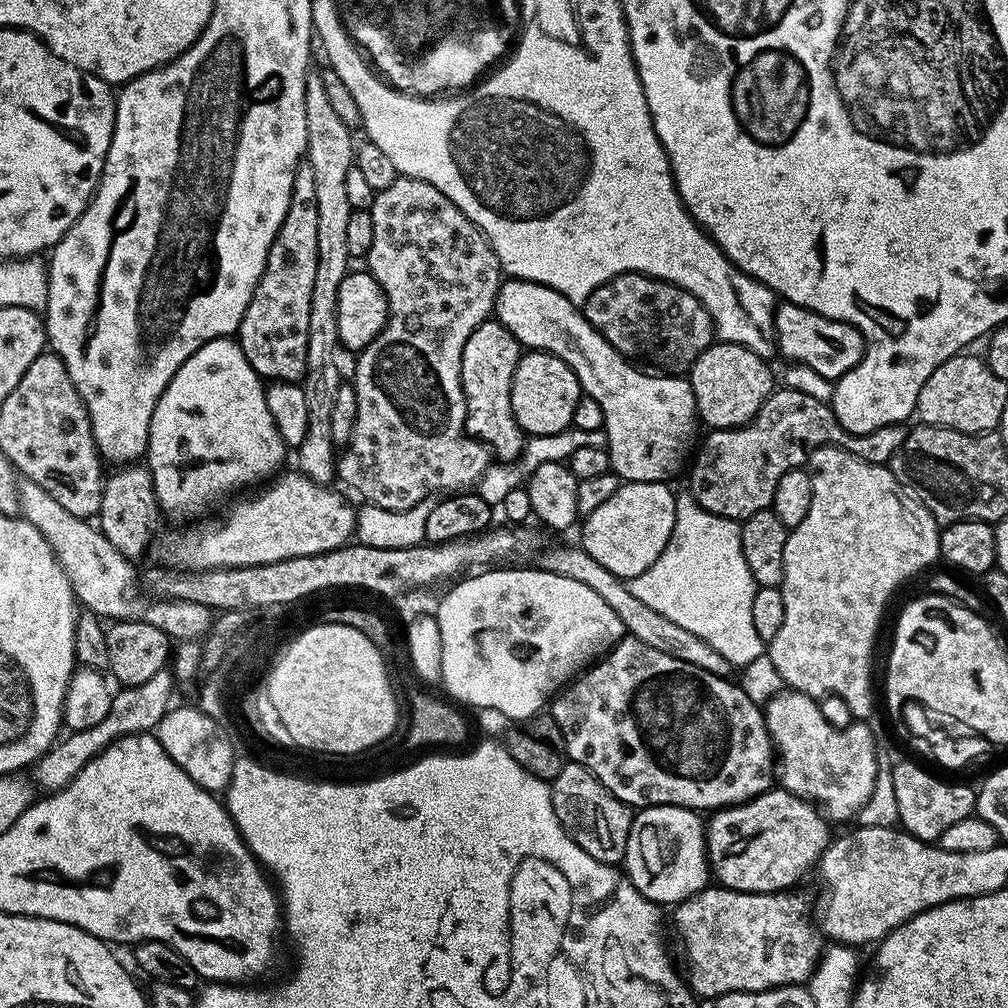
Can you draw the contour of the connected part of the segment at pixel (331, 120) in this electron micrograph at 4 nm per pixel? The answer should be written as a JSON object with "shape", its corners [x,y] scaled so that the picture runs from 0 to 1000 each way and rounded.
{"shape":[[[310,73],[304,78],[304,162],[312,169],[312,186],[315,196],[315,268],[312,268],[312,288],[308,296],[308,323],[306,324],[306,368],[300,374],[300,384],[304,391],[304,435],[300,435],[300,442],[293,445],[293,463],[299,472],[306,472],[313,480],[328,481],[334,475],[333,457],[335,441],[329,438],[327,431],[327,414],[331,408],[331,395],[339,380],[337,374],[337,349],[339,342],[335,331],[334,298],[335,284],[344,276],[347,269],[347,255],[343,248],[343,232],[345,218],[351,209],[347,204],[347,196],[343,193],[343,169],[351,166],[349,159],[350,128],[335,117],[331,105],[327,105],[323,89],[319,86],[319,74]]]}

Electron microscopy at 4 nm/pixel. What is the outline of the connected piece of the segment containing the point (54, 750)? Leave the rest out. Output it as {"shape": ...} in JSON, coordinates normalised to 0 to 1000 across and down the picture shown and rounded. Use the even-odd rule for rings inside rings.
{"shape":[[[164,663],[161,666],[153,669],[149,675],[143,677],[141,681],[126,681],[118,684],[111,691],[109,704],[107,705],[104,712],[95,720],[91,720],[91,722],[85,722],[77,725],[72,725],[68,727],[67,732],[63,733],[63,731],[56,738],[49,743],[47,749],[41,750],[39,754],[37,754],[35,760],[33,761],[34,772],[33,775],[35,779],[39,782],[44,782],[43,785],[54,787],[60,785],[63,781],[65,781],[69,775],[74,772],[77,767],[90,755],[93,751],[95,751],[100,744],[103,742],[107,742],[108,739],[114,737],[122,730],[127,729],[135,729],[139,726],[152,725],[153,721],[155,721],[158,717],[159,719],[162,717],[162,714],[166,711],[168,707],[171,696],[169,696],[169,692],[171,690],[171,685],[175,681],[174,672],[170,666],[170,664]]]}

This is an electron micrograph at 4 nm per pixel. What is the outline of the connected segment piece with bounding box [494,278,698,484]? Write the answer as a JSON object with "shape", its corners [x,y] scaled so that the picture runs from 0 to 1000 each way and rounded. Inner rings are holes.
{"shape":[[[501,277],[492,293],[490,313],[521,346],[547,349],[567,364],[576,390],[597,403],[606,467],[616,477],[658,480],[664,475],[662,472],[673,471],[675,463],[677,468],[692,437],[690,396],[686,376],[675,371],[646,373],[638,369],[635,366],[638,364],[609,347],[605,339],[585,323],[568,299],[541,282]]]}

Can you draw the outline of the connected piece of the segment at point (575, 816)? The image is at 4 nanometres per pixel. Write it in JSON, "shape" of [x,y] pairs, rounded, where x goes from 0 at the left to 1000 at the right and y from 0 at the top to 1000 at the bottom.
{"shape":[[[561,757],[560,763],[552,774],[547,775],[548,799],[550,808],[554,808],[554,815],[561,825],[585,851],[598,857],[614,858],[619,851],[621,835],[625,827],[625,819],[629,809],[628,803],[618,798],[589,767],[581,765],[575,758]]]}

